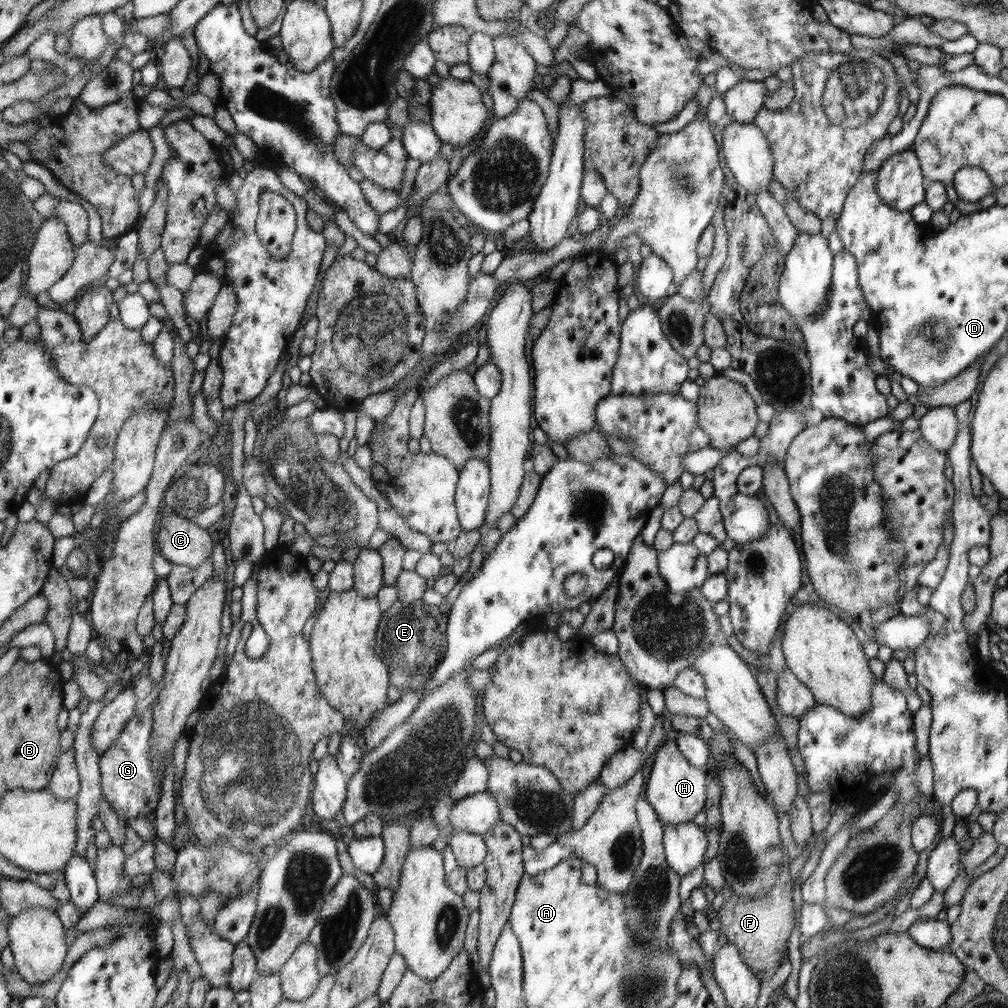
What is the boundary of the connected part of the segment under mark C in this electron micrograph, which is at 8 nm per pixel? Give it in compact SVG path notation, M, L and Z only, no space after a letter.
M172 514L166 519L160 518L158 529L156 529L156 546L158 552L173 564L189 566L190 568L199 567L204 564L212 552L216 552L216 532L208 532L208 528L201 528L196 525L196 521L184 516Z

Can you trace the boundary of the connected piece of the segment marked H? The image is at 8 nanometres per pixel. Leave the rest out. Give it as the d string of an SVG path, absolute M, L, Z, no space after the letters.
M668 739L662 743L654 756L650 776L646 782L646 800L663 820L664 825L688 822L704 808L704 802L707 802L706 776L708 775L705 769L692 765L675 742Z

